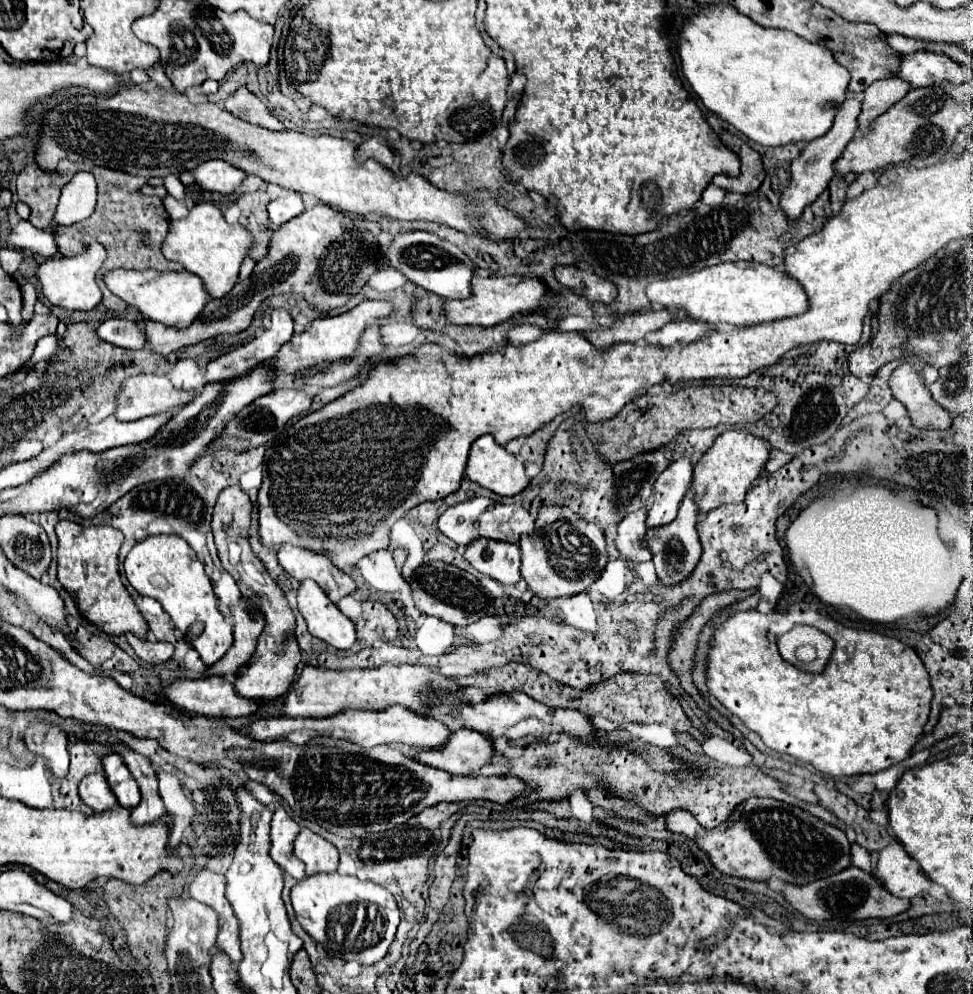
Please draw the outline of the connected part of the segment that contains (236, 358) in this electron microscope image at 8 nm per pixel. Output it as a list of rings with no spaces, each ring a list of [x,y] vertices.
[[[281,307],[273,309],[269,319],[271,319],[271,325],[261,337],[255,337],[247,345],[241,345],[213,359],[207,365],[205,381],[213,383],[213,381],[227,381],[233,377],[241,377],[249,369],[253,369],[257,363],[263,363],[275,357],[275,353],[293,337],[293,319]]]

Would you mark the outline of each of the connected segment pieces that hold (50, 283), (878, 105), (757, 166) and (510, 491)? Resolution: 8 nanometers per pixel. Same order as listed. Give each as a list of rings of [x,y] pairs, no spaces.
[[[91,243],[87,253],[83,255],[75,255],[75,257],[51,257],[47,261],[43,261],[37,269],[37,279],[41,285],[43,295],[49,299],[49,303],[53,307],[61,307],[67,311],[91,311],[95,309],[103,295],[101,289],[97,287],[95,275],[101,269],[101,265],[107,259],[107,249],[103,249],[103,245],[99,243]]]
[[[899,77],[875,81],[871,87],[867,87],[861,115],[859,115],[859,133],[867,135],[871,131],[871,123],[879,115],[883,115],[889,107],[893,107],[903,95],[907,95],[909,89],[911,87]]]
[[[725,131],[721,135],[721,141],[725,147],[729,147],[741,159],[741,175],[739,177],[715,177],[713,183],[725,191],[731,191],[731,193],[753,193],[753,191],[757,191],[765,179],[761,155],[729,131]]]
[[[491,435],[473,441],[465,469],[467,479],[495,491],[497,495],[517,495],[529,485],[523,463],[497,445]]]

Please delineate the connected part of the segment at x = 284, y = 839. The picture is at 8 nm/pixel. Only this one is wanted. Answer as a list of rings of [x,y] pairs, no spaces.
[[[277,805],[271,819],[271,859],[297,881],[305,875],[305,865],[293,855],[293,841],[299,831],[299,823],[295,823],[287,811]]]

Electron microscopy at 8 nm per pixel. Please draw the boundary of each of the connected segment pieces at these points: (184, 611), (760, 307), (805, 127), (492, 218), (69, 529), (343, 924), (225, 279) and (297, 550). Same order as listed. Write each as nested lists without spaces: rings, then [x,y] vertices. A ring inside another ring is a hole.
[[[155,535],[137,543],[125,559],[125,577],[141,595],[157,599],[169,613],[175,627],[189,637],[205,665],[219,661],[233,645],[233,627],[217,609],[217,597],[189,543],[177,535]]]
[[[749,261],[719,263],[681,277],[655,281],[647,287],[647,297],[651,303],[659,303],[665,309],[679,309],[689,319],[711,325],[729,323],[735,327],[749,327],[807,311],[807,295],[797,281],[775,267]]]
[[[731,5],[703,7],[687,21],[681,29],[679,57],[683,75],[703,105],[747,135],[751,141],[765,147],[823,137],[831,129],[837,105],[845,101],[849,83],[847,69],[835,63],[829,49],[809,43],[785,29],[763,29]]]
[[[129,87],[109,97],[83,95],[49,111],[37,147],[37,163],[55,169],[61,159],[69,159],[123,169],[141,177],[167,177],[191,171],[209,159],[223,159],[247,175],[259,175],[263,181],[299,195],[315,195],[325,205],[347,213],[375,213],[399,221],[433,221],[467,235],[479,233],[499,239],[515,239],[527,229],[527,221],[503,207],[489,191],[477,189],[471,195],[447,193],[429,185],[421,175],[401,177],[373,159],[357,163],[355,151],[357,145],[349,139],[271,131],[241,121],[229,111],[221,111],[215,103],[193,105],[181,93],[169,93],[159,87],[153,91]]]
[[[59,521],[55,525],[55,533],[59,539],[57,579],[77,601],[77,609],[81,611],[81,615],[109,635],[133,633],[143,639],[147,635],[147,621],[135,607],[119,577],[117,555],[123,543],[123,533],[109,525],[83,527],[73,521]]]
[[[317,873],[307,877],[303,883],[297,883],[291,889],[291,901],[295,915],[301,921],[301,927],[323,949],[327,949],[331,957],[333,953],[343,953],[347,945],[355,945],[355,937],[359,937],[359,933],[363,933],[363,925],[367,925],[367,909],[371,909],[371,905],[375,905],[375,913],[383,917],[383,937],[379,937],[379,941],[383,941],[383,953],[371,953],[371,957],[375,957],[375,963],[387,955],[395,939],[399,925],[397,901],[387,889],[371,881],[359,881],[357,877],[339,875],[339,873]]]
[[[197,203],[187,217],[171,221],[169,235],[163,241],[163,255],[181,263],[187,271],[199,275],[211,297],[223,297],[239,279],[239,267],[251,255],[253,235],[241,223],[227,223],[219,207],[213,203]]]
[[[281,545],[277,549],[277,557],[283,569],[297,581],[317,581],[317,585],[333,603],[355,591],[355,581],[343,571],[335,569],[335,565],[331,565],[329,557],[323,557],[323,553],[315,553],[295,545]]]

